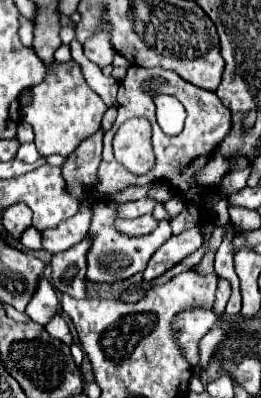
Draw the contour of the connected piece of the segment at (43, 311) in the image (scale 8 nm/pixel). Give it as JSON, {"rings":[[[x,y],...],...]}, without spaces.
{"rings":[[[41,275],[39,283],[37,283],[37,291],[33,293],[25,313],[39,325],[45,325],[45,319],[49,319],[49,315],[53,315],[53,311],[59,309],[59,297],[57,291],[53,289],[53,285],[49,283],[49,279],[45,275]]]}

